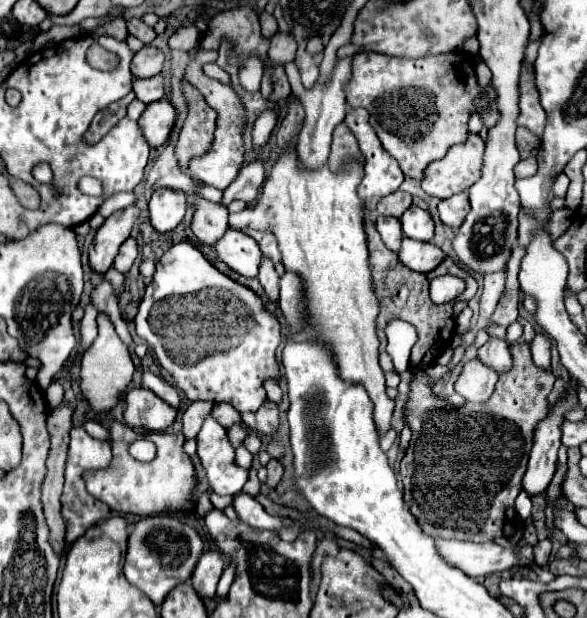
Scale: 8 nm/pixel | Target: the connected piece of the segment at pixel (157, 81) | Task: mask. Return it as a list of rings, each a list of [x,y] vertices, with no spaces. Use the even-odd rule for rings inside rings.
[[[154,75],[154,77],[148,77],[148,79],[136,79],[134,81],[134,93],[136,93],[136,99],[140,99],[146,105],[162,99],[166,95],[164,77]]]

